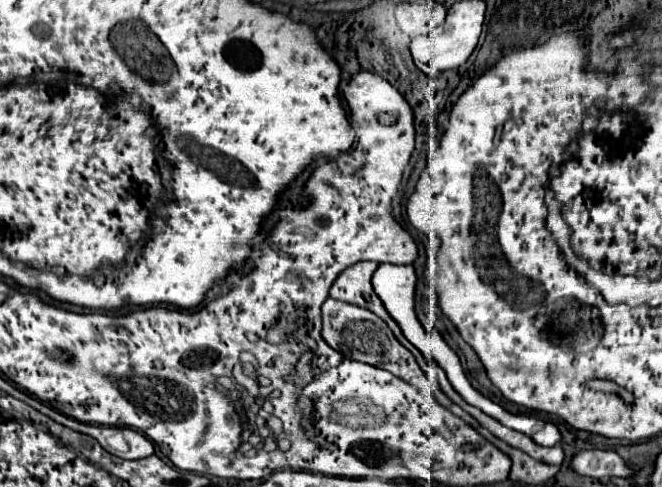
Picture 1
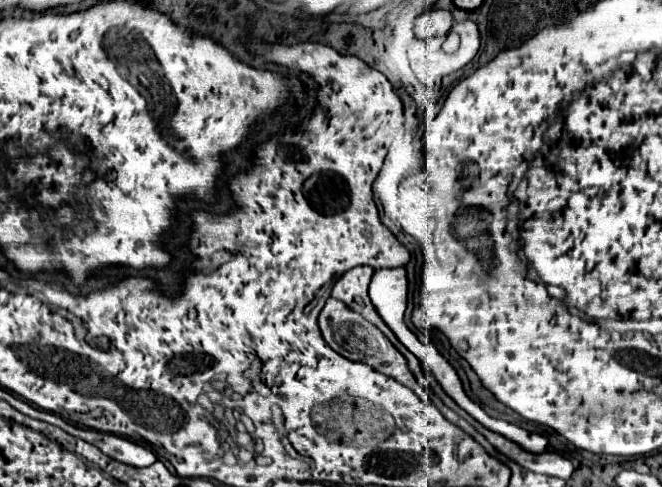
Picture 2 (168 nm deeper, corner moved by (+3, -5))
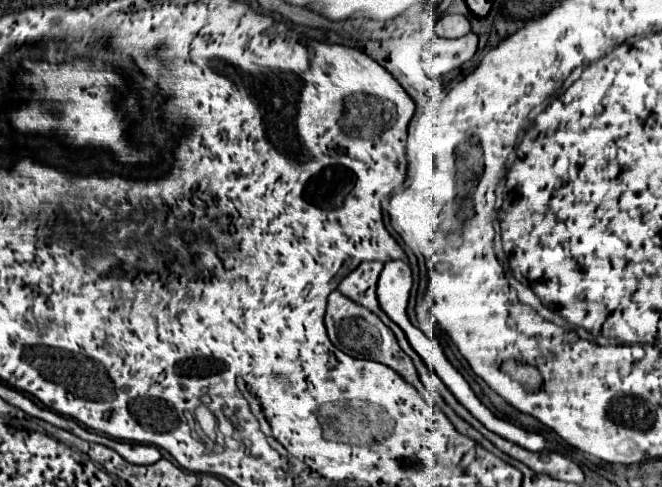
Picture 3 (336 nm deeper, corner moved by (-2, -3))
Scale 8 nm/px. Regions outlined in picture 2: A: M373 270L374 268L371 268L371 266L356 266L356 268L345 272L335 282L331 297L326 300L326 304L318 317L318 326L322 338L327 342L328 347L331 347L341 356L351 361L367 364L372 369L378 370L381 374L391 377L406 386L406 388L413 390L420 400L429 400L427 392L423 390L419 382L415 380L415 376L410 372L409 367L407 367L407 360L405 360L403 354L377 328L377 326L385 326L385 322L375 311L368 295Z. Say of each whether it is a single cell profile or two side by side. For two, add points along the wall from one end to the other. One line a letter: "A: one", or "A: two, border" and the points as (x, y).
A: two, border (331, 297), (339, 299), (376, 326)

